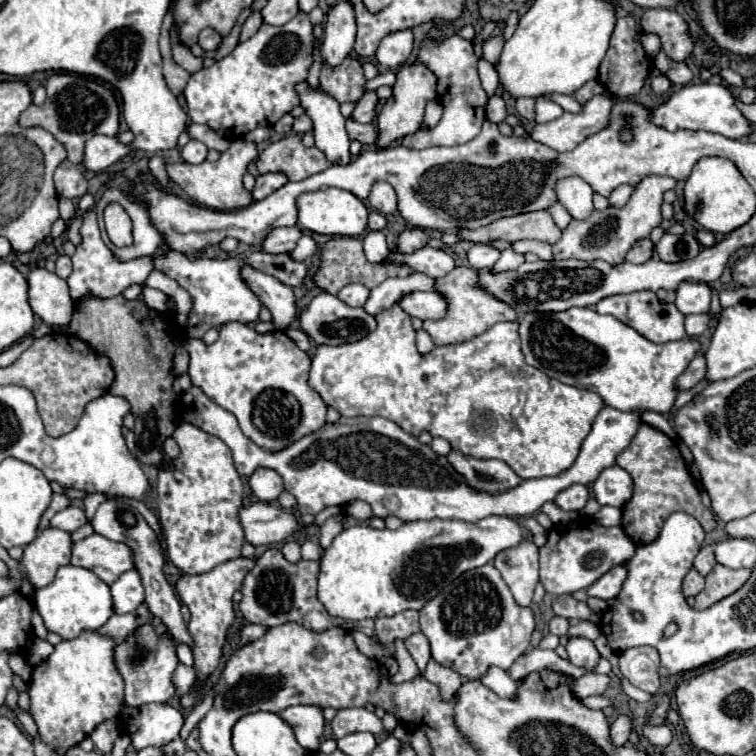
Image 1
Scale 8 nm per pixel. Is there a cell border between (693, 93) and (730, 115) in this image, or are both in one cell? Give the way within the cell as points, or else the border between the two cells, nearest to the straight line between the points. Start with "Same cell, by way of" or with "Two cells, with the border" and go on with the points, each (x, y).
Same cell, by way of (701, 93)

